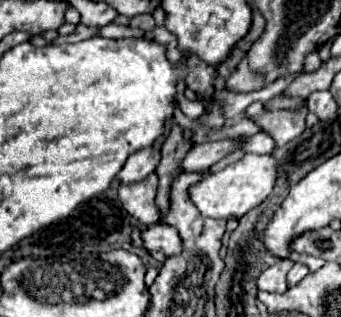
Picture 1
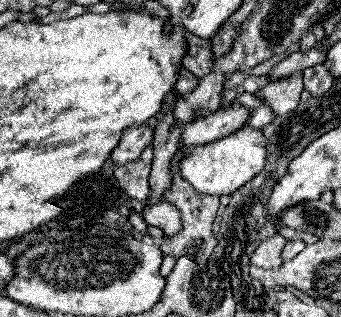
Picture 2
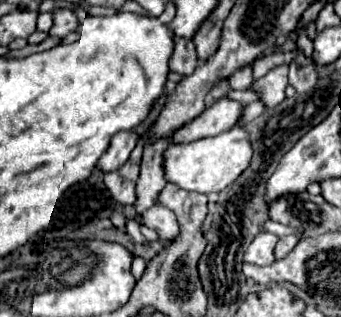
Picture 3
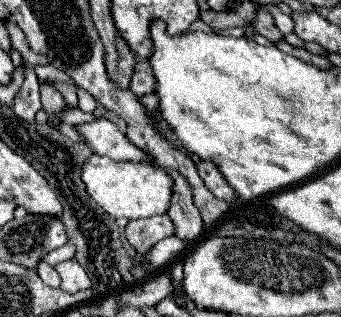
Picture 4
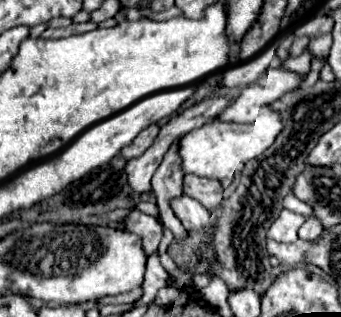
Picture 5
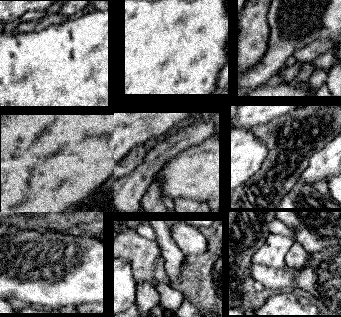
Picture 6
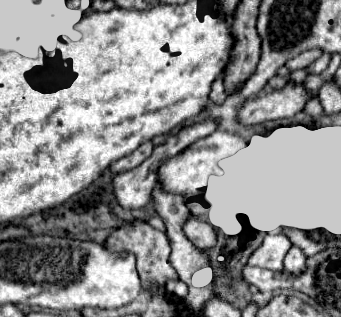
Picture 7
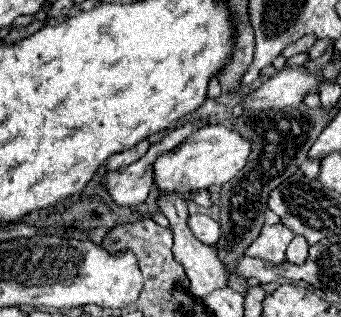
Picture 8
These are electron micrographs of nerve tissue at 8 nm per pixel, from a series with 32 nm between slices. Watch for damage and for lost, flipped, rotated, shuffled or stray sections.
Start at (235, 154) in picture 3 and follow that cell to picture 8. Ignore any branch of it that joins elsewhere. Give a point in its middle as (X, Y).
(211, 155)

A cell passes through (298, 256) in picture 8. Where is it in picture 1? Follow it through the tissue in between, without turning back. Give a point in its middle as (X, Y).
(297, 273)

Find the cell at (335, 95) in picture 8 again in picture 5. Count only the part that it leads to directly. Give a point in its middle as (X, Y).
(340, 59)

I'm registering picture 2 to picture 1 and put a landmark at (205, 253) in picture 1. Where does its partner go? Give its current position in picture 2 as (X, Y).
(201, 229)

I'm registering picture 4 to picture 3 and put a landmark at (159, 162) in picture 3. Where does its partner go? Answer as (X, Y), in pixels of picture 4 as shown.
(172, 190)

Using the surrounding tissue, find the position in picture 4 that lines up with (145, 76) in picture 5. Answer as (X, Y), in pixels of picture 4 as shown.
(228, 94)

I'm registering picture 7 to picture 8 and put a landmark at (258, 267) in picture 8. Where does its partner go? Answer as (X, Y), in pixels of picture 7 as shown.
(255, 276)

